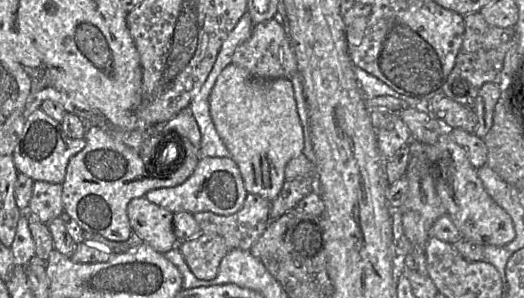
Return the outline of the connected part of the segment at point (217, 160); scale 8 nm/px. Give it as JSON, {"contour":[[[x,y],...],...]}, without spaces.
{"contour":[[[201,156],[194,172],[184,183],[151,190],[144,197],[172,213],[212,212],[217,215],[231,215],[242,208],[247,195],[240,170],[231,157]]]}

